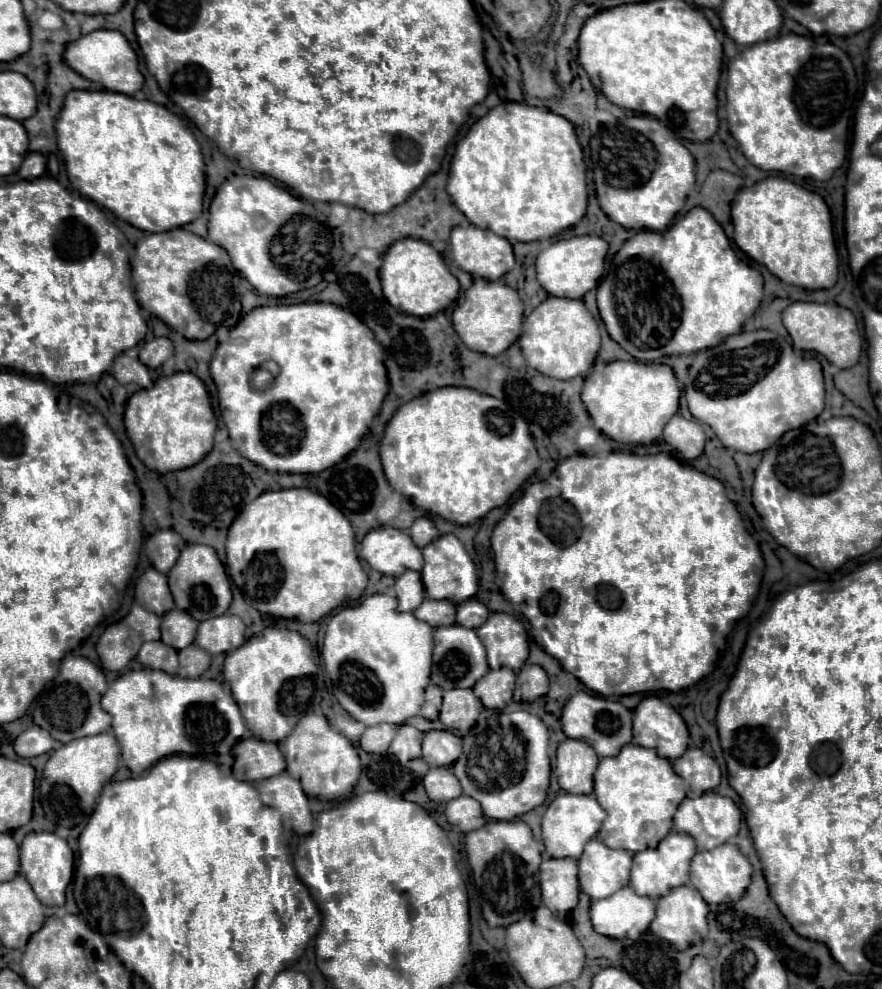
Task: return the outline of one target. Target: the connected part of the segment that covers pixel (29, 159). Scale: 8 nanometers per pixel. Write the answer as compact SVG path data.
M29 153L23 159L19 175L23 179L37 179L37 177L41 177L45 173L45 165L47 165L47 159L45 159L43 153Z

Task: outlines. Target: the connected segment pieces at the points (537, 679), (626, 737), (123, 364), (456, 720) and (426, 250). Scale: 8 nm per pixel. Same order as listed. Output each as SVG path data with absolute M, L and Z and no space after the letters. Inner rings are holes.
M525 665L517 675L517 695L521 701L535 701L549 689L549 679L543 667Z
M577 691L573 697L569 697L569 701L563 707L561 729L567 737L589 743L599 757L611 757L617 755L621 747L631 741L631 719L633 711L623 707L621 703L587 691Z
M131 353L117 355L117 359L113 363L113 375L123 385L129 385L129 383L135 383L139 387L151 387L153 385L149 369Z
M453 689L443 691L443 707L439 721L445 725L445 729L455 733L465 733L479 717L481 703L473 695L473 689Z
M413 237L399 239L385 251L379 277L383 295L389 299L389 303L397 307L397 311L415 317L435 315L439 309L447 309L459 295L459 281L451 275L443 257L427 241ZM425 309L429 309L429 313L425 313Z

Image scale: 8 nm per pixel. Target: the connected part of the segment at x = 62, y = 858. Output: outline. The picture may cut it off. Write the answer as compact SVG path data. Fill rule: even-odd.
M29 833L21 843L21 873L31 883L37 899L47 907L61 907L65 903L65 889L73 877L73 851L65 839L55 833Z

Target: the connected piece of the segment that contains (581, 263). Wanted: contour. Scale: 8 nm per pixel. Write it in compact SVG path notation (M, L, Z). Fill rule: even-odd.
M581 235L555 241L549 247L545 247L537 257L537 281L549 295L581 299L587 291L597 287L605 269L607 247L607 241L595 235Z

